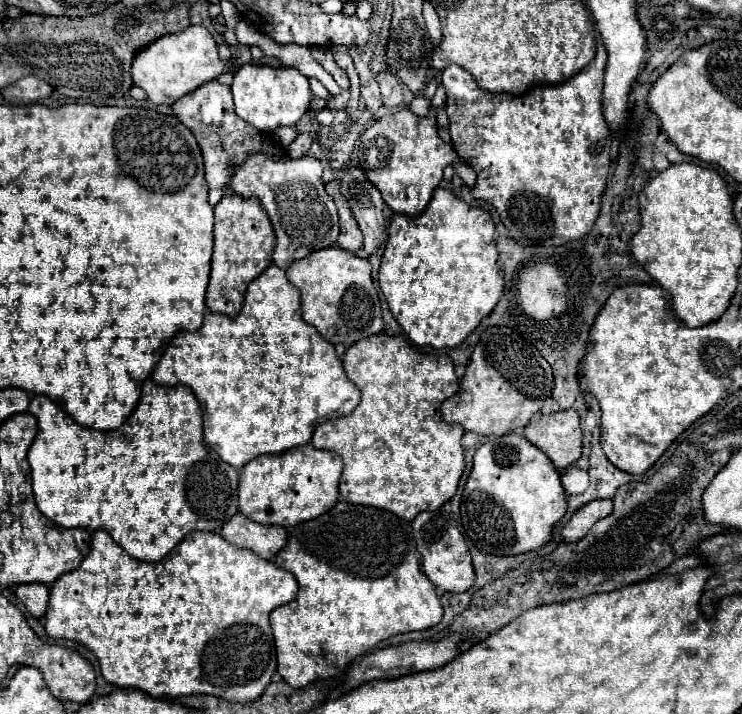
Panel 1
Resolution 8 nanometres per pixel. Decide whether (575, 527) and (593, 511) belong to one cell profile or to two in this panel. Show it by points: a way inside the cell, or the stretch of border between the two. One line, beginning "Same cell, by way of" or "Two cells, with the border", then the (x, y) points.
Same cell, by way of (582, 516)

